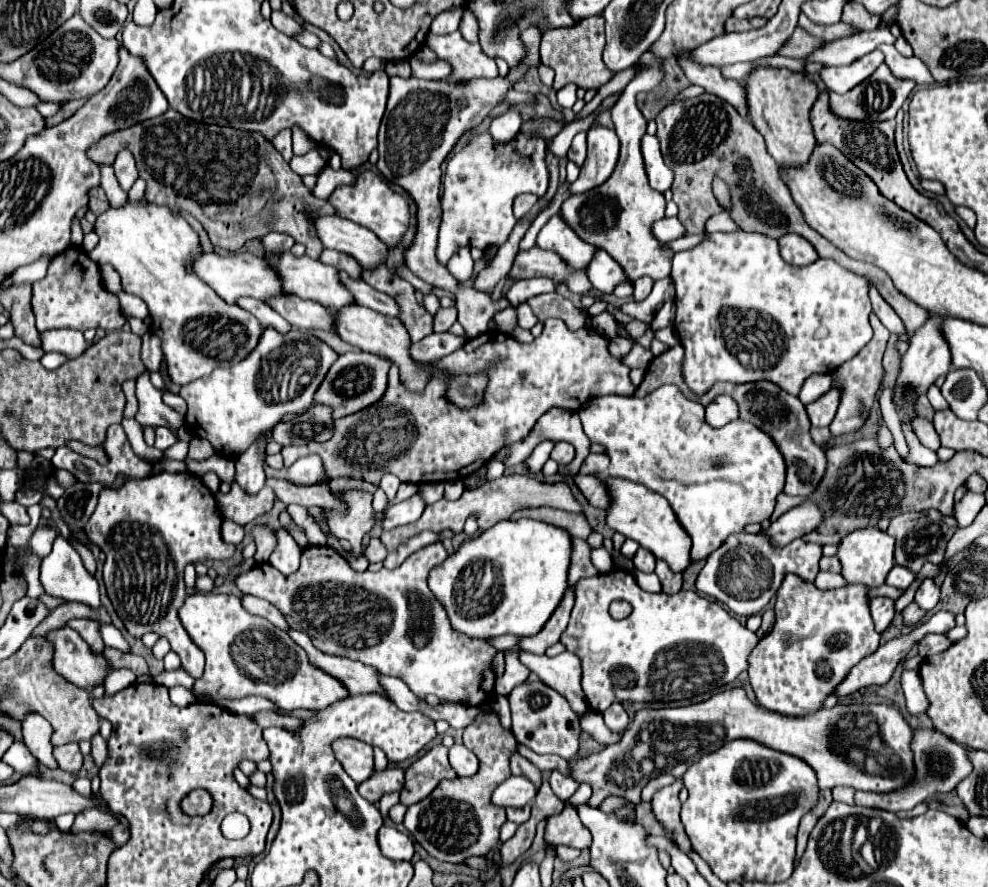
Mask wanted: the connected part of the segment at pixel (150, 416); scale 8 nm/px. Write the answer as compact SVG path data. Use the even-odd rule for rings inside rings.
M147 371L137 379L137 399L139 399L139 411L135 419L143 428L167 426L176 433L183 425L183 415L179 415L177 411L173 411L163 403L161 391L151 385Z

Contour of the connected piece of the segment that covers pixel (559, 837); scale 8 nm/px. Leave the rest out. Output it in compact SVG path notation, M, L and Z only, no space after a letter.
M567 805L559 815L549 817L547 829L545 829L545 841L551 845L569 845L569 847L589 847L591 845L591 833L583 827L579 821L579 815L575 807Z

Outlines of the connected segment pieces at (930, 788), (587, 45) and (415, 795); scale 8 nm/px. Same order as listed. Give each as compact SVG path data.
M917 729L915 731L913 753L915 753L915 765L919 771L919 781L915 781L915 787L907 787L907 791L891 791L891 795L871 795L865 791L857 791L855 805L893 811L893 813L907 811L907 809L913 809L921 801L931 801L935 797L935 793L947 793L947 791L955 789L971 773L971 763L965 757L967 747L951 741L943 733L937 733L935 729Z
M603 17L595 19L581 19L579 23L571 27L557 27L549 29L541 39L541 63L549 65L555 71L553 87L561 89L567 83L577 83L577 87L583 89L599 89L603 83L607 83L613 73L603 67L603 53L605 47L605 35L603 35Z
M433 745L425 755L413 761L405 771L405 787L401 789L401 803L413 805L425 799L443 779L455 779L455 771L447 759L445 745Z

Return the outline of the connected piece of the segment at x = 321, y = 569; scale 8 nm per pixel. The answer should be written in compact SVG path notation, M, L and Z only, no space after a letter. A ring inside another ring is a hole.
M433 543L409 555L405 563L393 571L383 567L371 573L355 571L333 547L307 547L297 573L285 577L269 563L259 563L237 579L237 587L243 593L273 603L283 613L289 627L307 633L319 651L355 659L375 667L383 675L399 677L421 699L427 693L435 693L455 703L467 703L481 687L495 649L455 631L445 607L429 589L427 577L431 569L445 559L445 547ZM413 599L429 603L427 617L415 625L411 621ZM419 633L427 633L427 641L421 647L415 645L415 635Z

